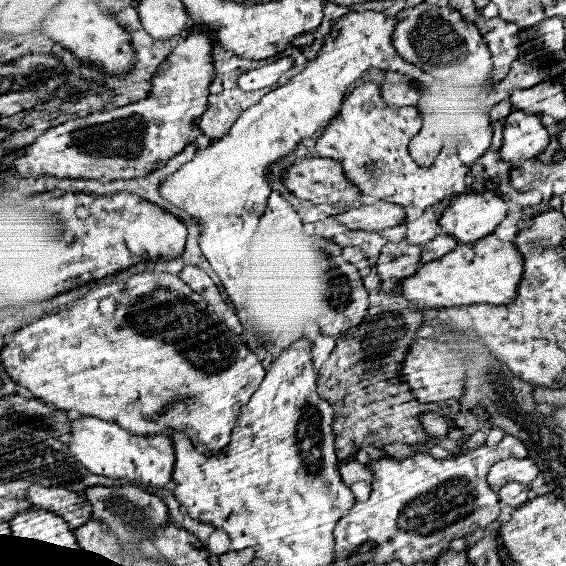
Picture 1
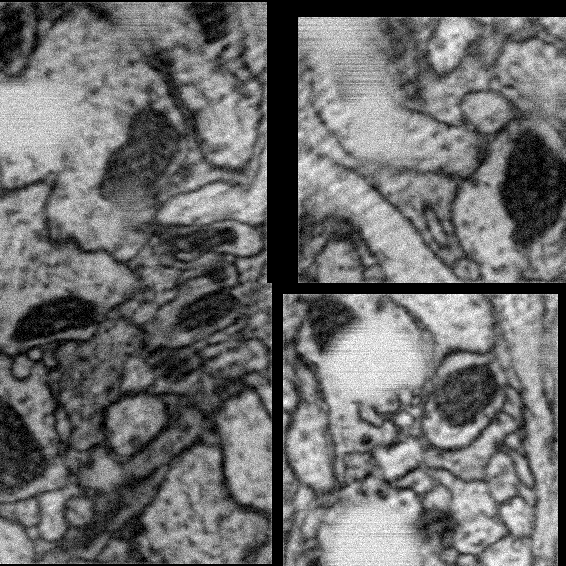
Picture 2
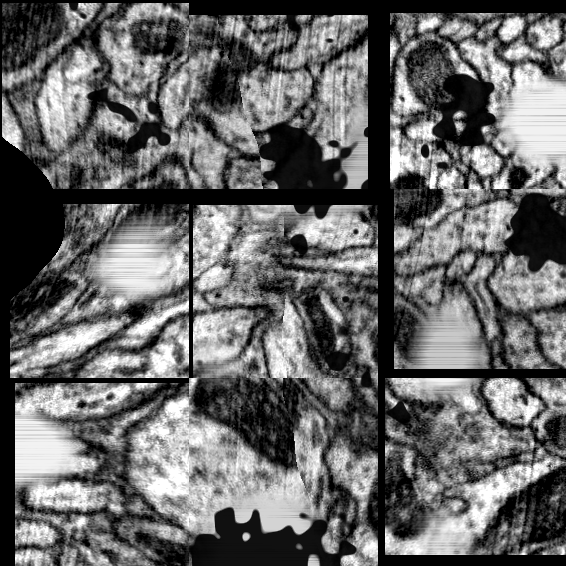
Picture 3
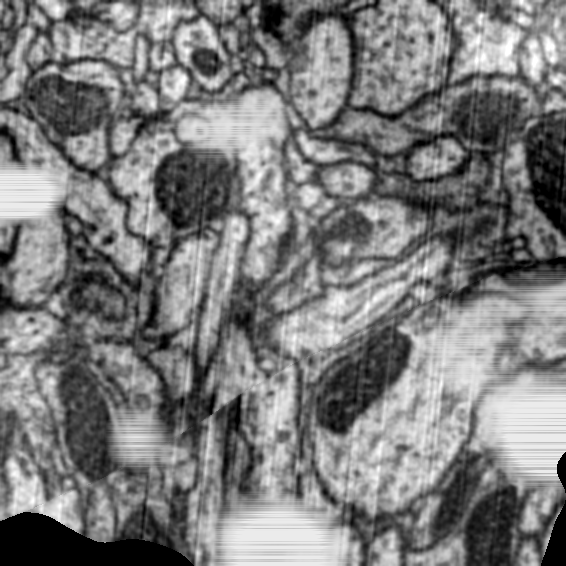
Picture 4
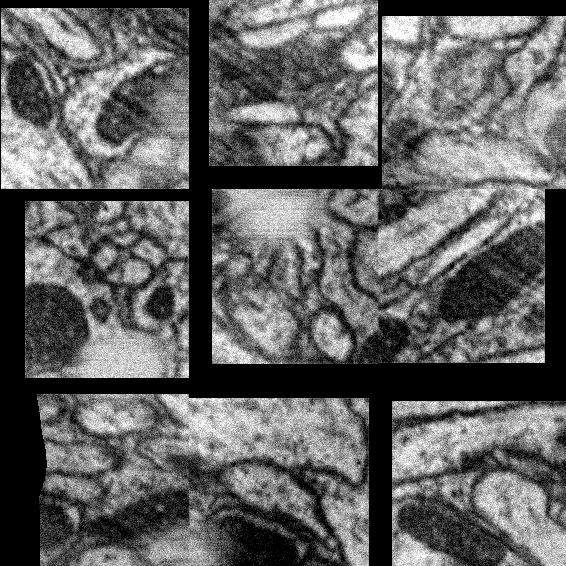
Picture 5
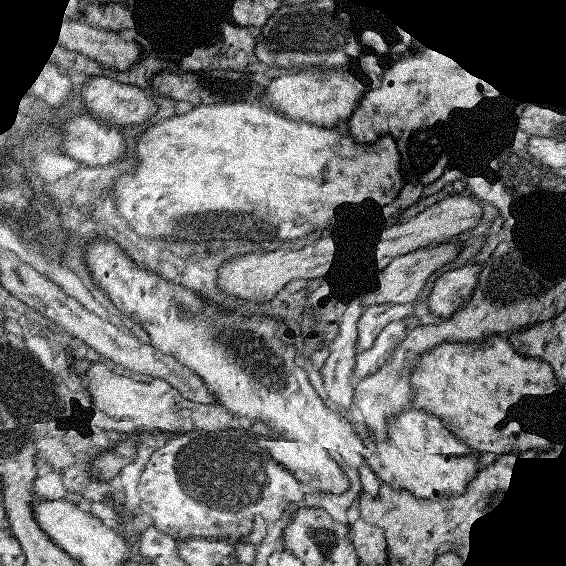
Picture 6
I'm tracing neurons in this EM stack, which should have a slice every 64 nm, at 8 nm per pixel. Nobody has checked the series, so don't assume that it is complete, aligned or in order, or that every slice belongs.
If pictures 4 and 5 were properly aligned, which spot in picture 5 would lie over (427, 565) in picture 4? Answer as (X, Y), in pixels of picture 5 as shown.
(115, 460)

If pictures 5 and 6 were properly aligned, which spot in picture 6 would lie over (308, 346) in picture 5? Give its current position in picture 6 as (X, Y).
(438, 272)

